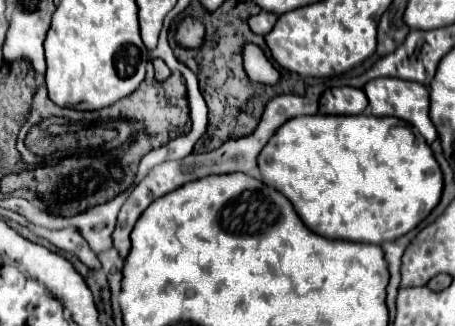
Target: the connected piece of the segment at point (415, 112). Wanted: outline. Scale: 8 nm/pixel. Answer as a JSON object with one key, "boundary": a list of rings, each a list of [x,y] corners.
{"boundary":[[[379,77],[375,81],[369,81],[363,87],[367,99],[369,99],[369,109],[373,115],[391,115],[399,117],[407,123],[411,123],[427,143],[433,143],[437,139],[435,125],[429,119],[429,91],[425,85],[419,85],[417,81],[403,81],[403,79],[393,79],[393,77]]]}

